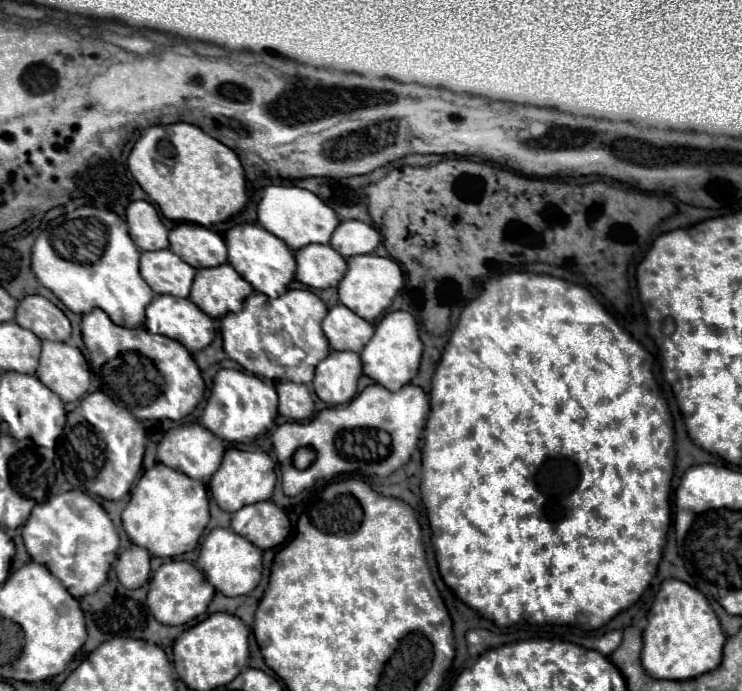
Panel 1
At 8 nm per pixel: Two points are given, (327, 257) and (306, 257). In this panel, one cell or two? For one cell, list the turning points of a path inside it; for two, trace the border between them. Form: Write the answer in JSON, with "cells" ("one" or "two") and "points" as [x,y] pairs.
{"cells":"one","points":[[318,252]]}

